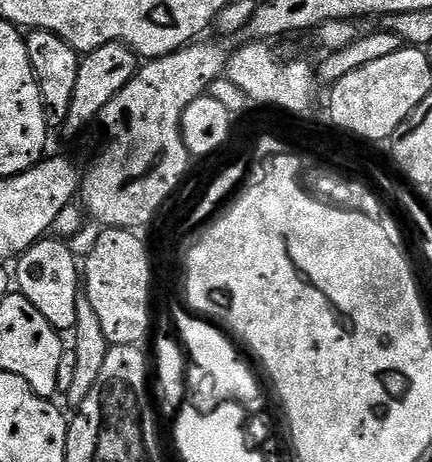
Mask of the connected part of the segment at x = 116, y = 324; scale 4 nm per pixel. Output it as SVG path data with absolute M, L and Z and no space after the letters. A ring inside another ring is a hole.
M102 229L95 248L91 248L89 255L83 259L83 292L87 300L91 300L91 308L95 308L95 316L99 316L103 336L107 336L109 343L115 346L136 346L144 343L150 333L145 325L146 265L150 247L141 243L137 236L131 230Z

